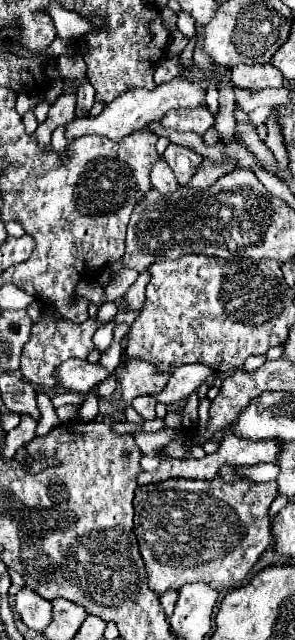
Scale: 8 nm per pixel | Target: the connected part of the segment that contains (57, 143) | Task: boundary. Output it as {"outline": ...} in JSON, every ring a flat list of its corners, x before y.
{"outline":[[60,125,60,127,56,127,56,129,52,131,52,149,54,149,56,153,64,153,64,149,66,149,66,145,68,145,64,133,66,133,66,127,64,127,64,125]]}

